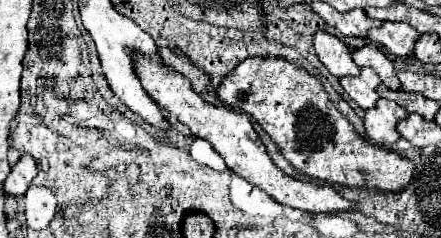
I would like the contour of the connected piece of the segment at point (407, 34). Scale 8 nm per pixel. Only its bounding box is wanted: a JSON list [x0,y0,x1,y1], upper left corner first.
[368,21,418,57]

